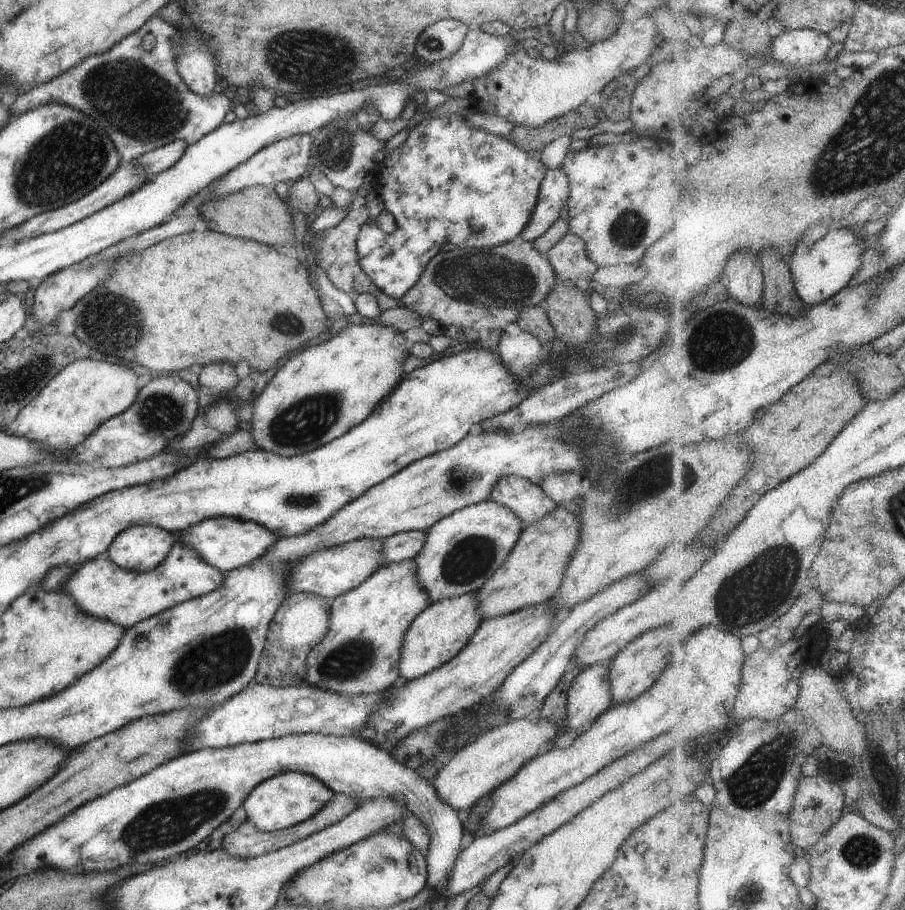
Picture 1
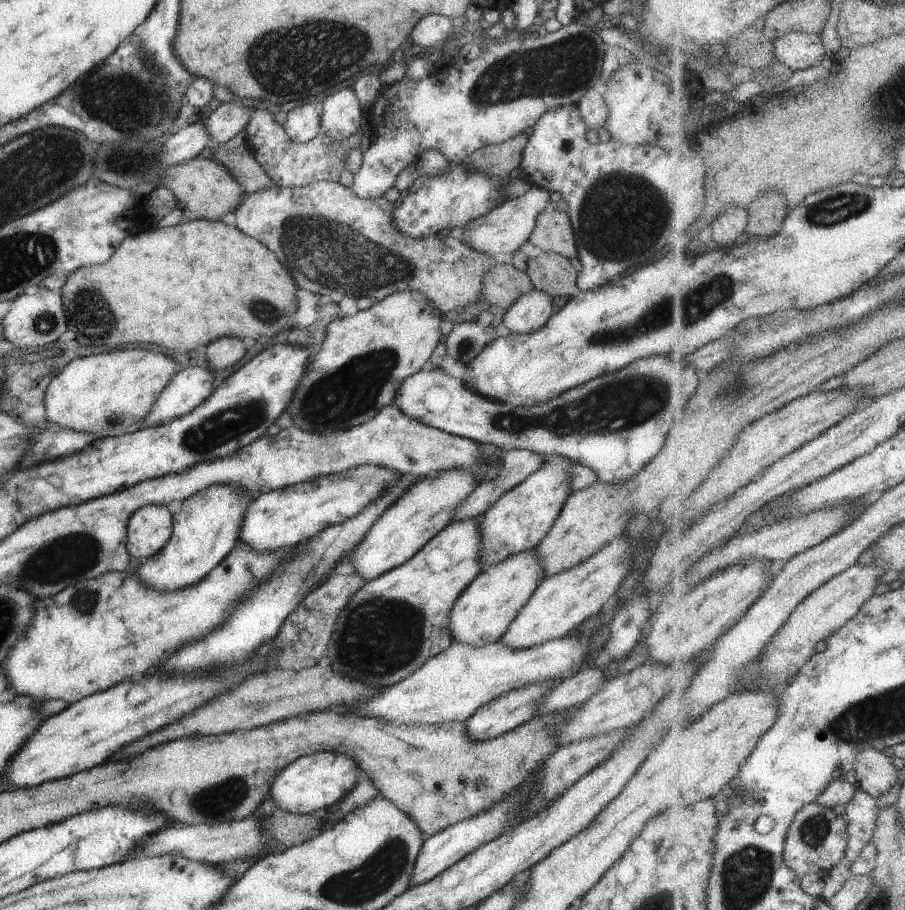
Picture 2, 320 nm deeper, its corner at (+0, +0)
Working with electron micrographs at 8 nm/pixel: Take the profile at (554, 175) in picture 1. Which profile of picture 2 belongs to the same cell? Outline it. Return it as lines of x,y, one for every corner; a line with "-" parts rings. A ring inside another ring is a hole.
531,185
525,194
505,199
485,214
466,222
456,234
461,242
465,241
465,245
481,254
489,256
498,253
513,254
514,250
528,240
531,230
534,230
536,216
549,202
549,194
548,190

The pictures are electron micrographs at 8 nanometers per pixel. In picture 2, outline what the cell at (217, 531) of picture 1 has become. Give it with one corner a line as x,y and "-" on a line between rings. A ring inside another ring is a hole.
362,464
345,469
341,473
323,475
259,493
253,496
253,500
244,510
237,542
260,553
299,545
324,528
355,516
371,504
382,491
392,487
400,476
391,469
379,465

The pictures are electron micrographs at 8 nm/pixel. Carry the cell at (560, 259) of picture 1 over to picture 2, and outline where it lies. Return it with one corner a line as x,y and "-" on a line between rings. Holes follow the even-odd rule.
548,202
535,219
534,230
528,236
528,242
546,253
555,253
569,259
577,259
573,231
568,216
563,211
552,208

